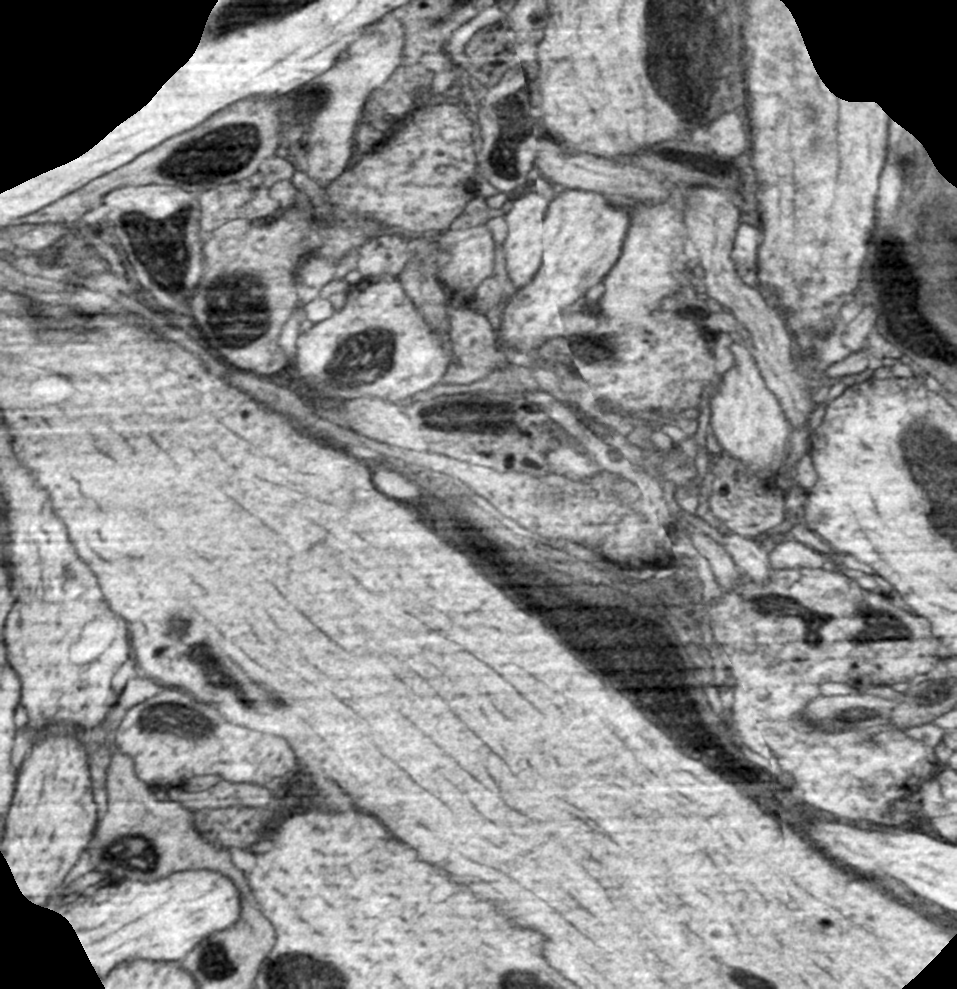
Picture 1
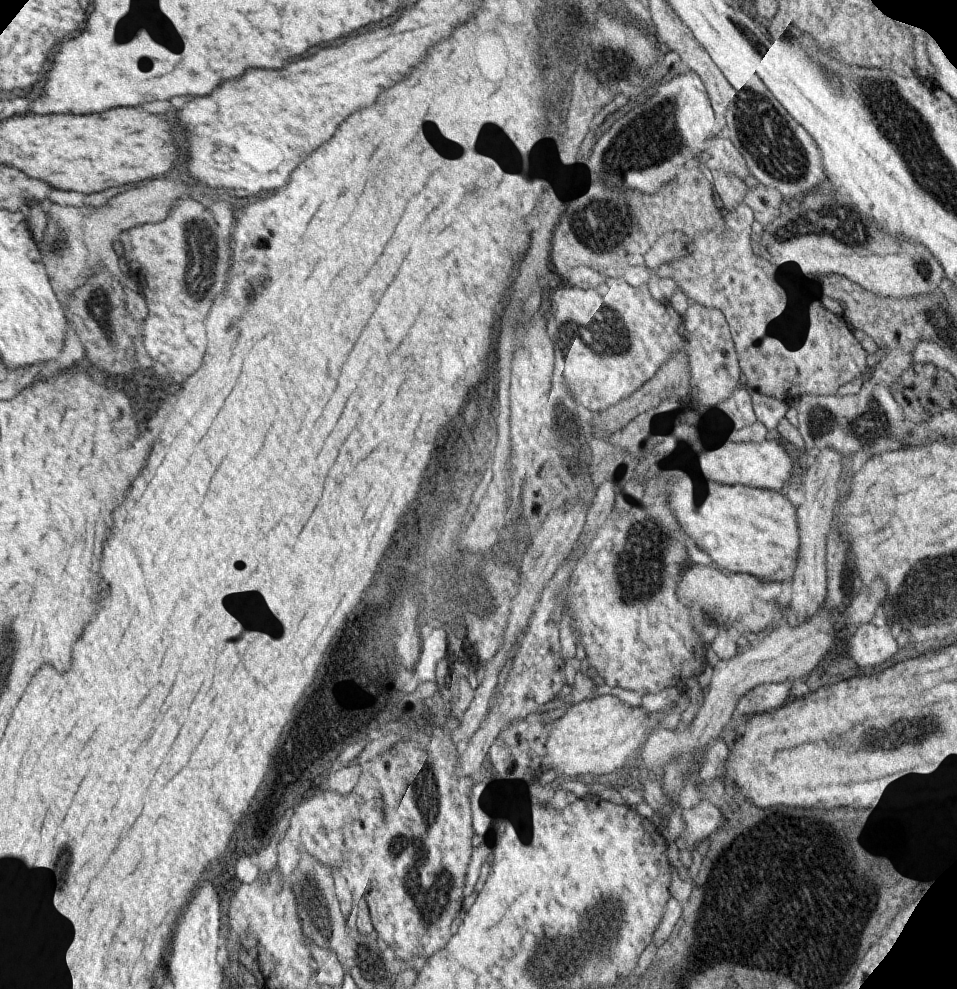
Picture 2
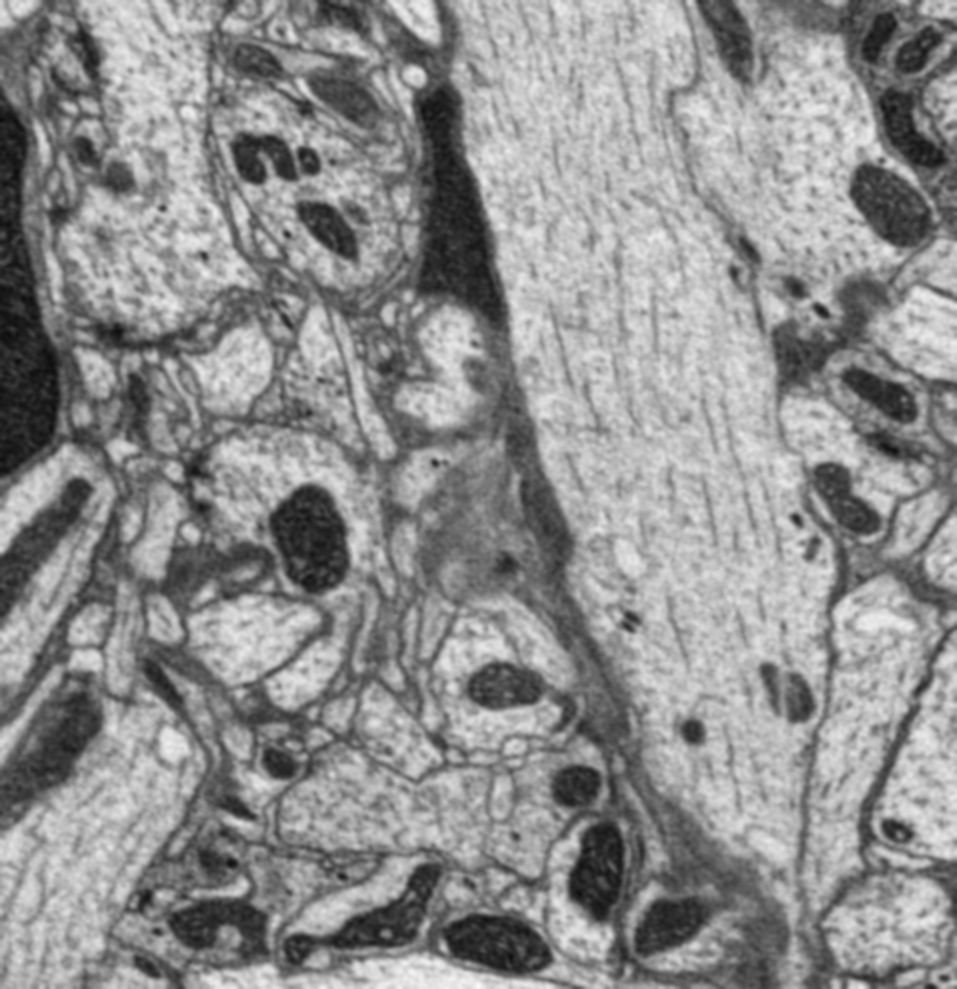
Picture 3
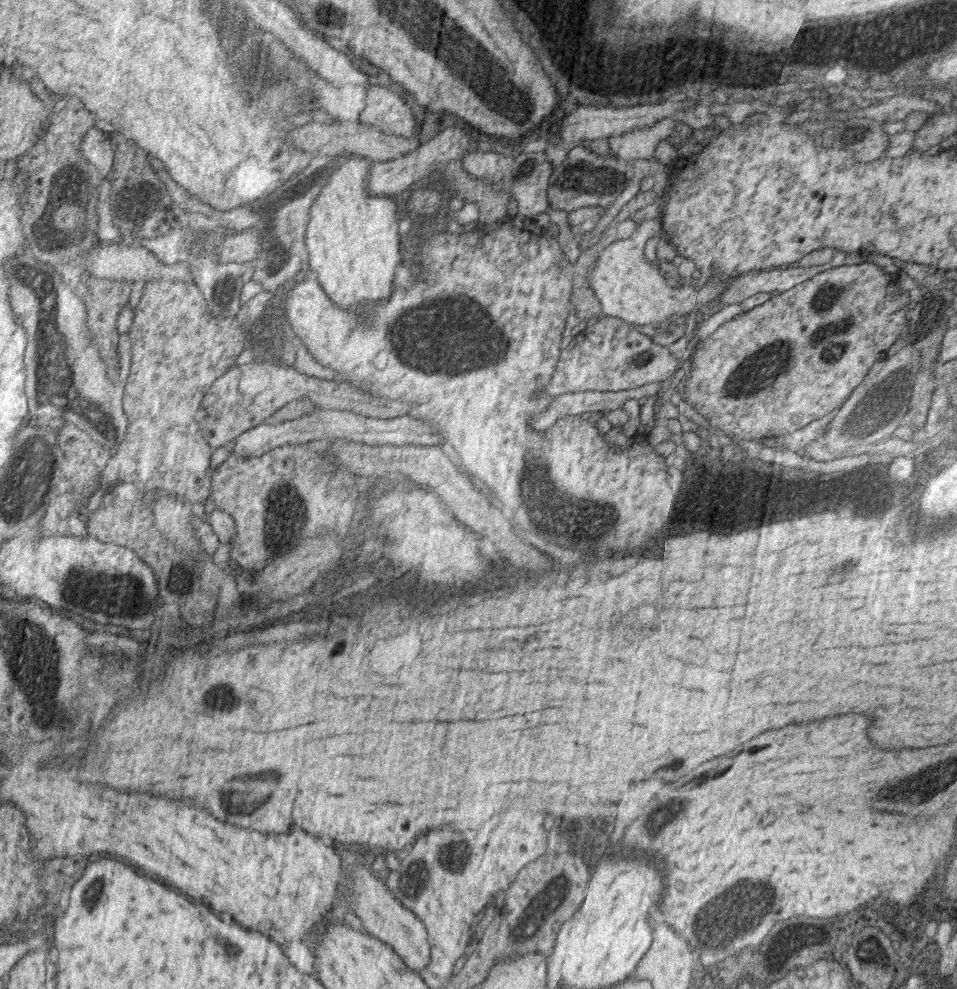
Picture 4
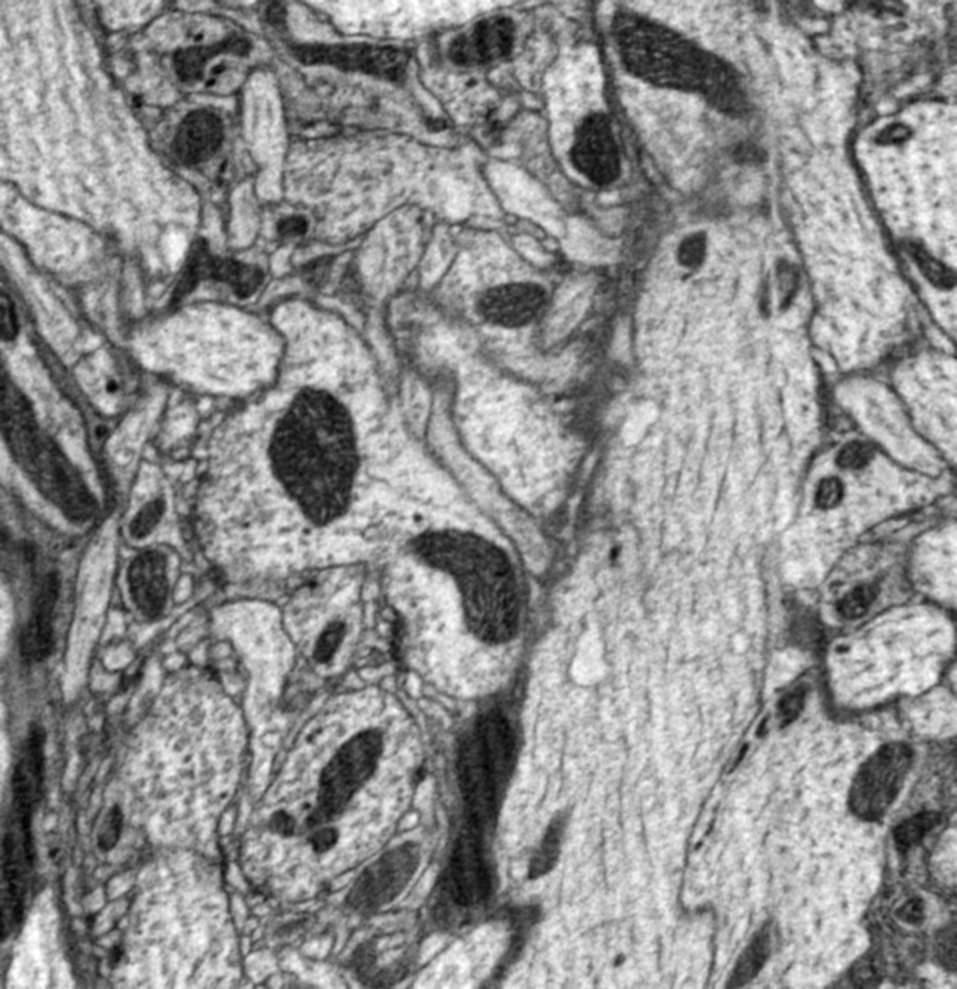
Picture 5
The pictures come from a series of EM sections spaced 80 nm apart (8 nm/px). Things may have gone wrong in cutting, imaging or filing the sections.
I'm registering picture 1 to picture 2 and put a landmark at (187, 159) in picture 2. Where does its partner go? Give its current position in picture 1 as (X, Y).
(82, 710)

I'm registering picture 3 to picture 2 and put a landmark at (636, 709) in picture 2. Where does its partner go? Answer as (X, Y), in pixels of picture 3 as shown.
(215, 424)

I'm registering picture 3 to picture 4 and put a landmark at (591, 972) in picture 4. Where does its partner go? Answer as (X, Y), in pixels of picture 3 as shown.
(952, 335)

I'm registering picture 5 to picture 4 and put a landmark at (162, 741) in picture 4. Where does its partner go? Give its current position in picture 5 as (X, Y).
(733, 196)

